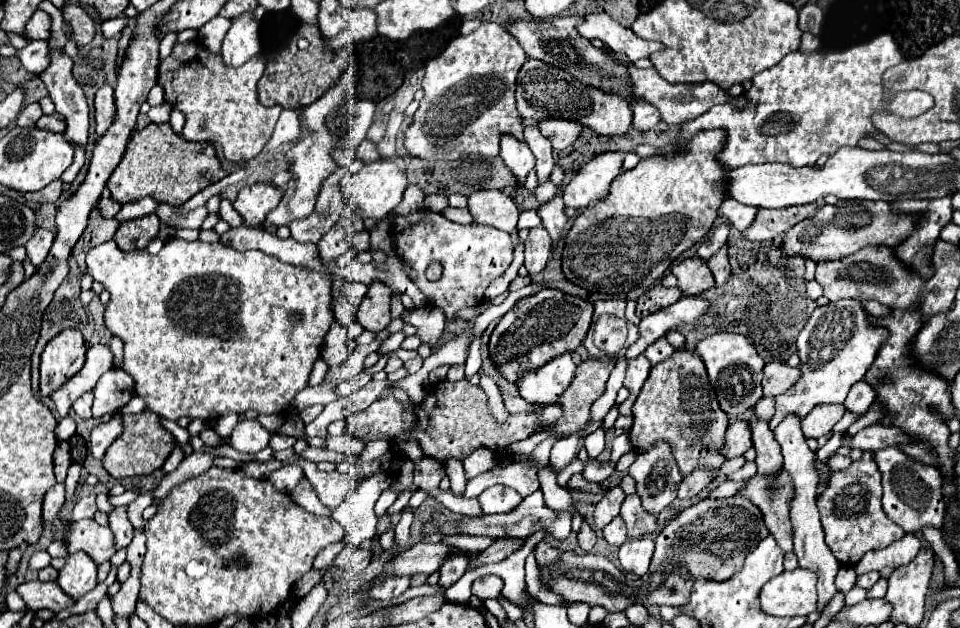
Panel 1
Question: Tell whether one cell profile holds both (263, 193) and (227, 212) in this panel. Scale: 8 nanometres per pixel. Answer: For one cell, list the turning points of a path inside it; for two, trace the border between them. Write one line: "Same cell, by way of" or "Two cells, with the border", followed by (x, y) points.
Two cells, with the border (234, 203), (234, 208), (236, 209), (236, 212), (238, 212), (238, 214), (242, 216), (242, 222), (244, 222), (244, 226)

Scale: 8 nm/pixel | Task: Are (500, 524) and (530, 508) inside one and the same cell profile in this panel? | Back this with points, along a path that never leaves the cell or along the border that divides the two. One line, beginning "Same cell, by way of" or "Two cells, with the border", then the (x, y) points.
Same cell, by way of (514, 518)

